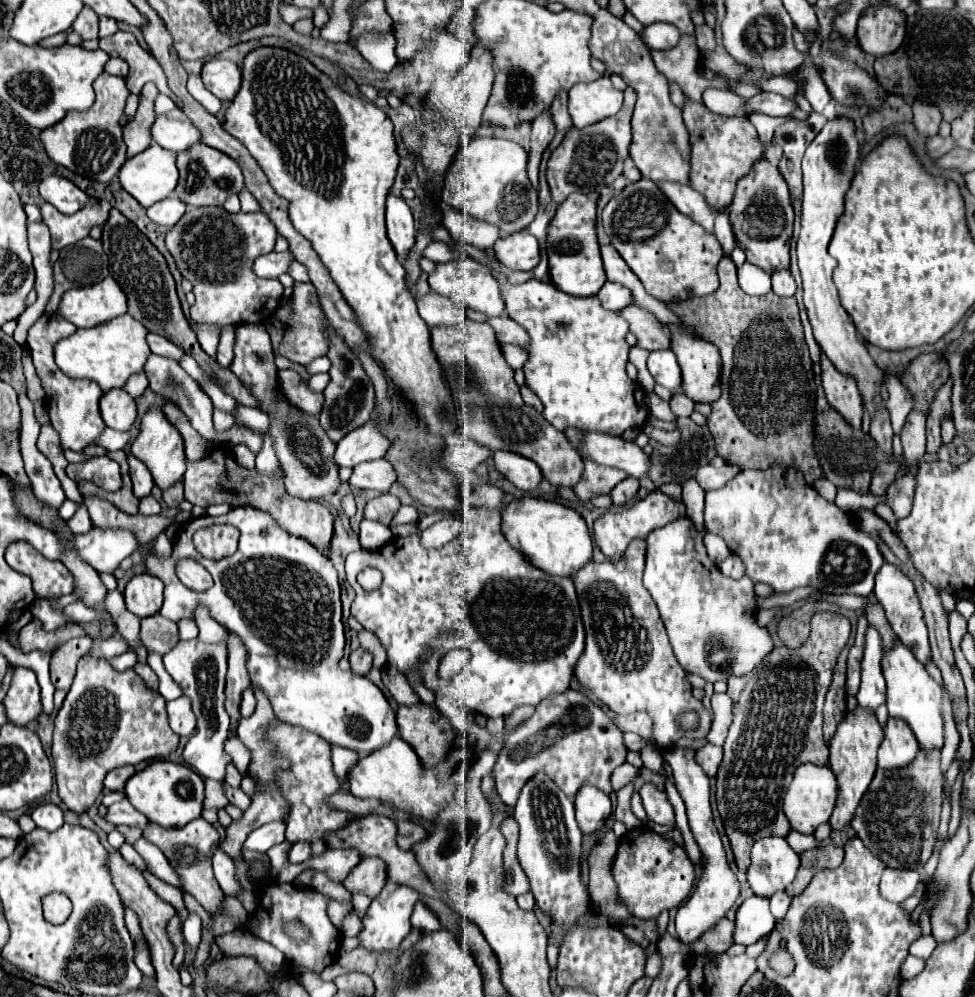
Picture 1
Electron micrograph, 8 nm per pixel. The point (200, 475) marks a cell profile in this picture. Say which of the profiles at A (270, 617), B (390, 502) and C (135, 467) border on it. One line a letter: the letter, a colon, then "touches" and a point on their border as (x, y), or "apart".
A: touches (281, 526)
B: apart
C: apart

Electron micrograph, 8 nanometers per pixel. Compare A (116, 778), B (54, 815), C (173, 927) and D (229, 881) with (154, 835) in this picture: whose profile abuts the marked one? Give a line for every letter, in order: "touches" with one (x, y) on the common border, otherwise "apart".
A: apart
B: apart
C: apart
D: touches (213, 872)

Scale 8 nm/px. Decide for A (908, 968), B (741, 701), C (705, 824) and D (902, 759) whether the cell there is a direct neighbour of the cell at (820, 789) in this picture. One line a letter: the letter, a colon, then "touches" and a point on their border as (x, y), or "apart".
A: apart
B: touches (788, 787)
C: apart
D: apart

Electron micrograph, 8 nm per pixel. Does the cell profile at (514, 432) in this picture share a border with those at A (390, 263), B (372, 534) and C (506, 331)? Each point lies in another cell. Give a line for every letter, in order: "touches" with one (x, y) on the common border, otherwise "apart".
A: touches (442, 372)
B: apart
C: touches (492, 327)

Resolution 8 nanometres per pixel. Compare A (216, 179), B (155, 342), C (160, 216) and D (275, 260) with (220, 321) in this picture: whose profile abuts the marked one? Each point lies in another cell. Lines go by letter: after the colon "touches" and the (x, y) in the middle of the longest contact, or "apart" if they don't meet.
A: touches (205, 206)
B: apart
C: touches (180, 217)
D: touches (256, 273)

